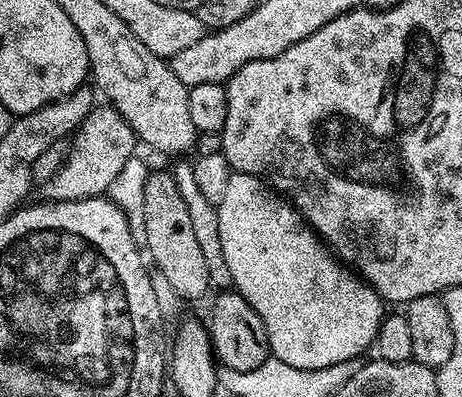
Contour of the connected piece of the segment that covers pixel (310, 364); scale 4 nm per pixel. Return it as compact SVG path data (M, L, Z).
M237 171L229 177L225 198L217 206L221 253L225 253L225 262L229 264L231 287L261 317L274 358L293 369L316 371L359 359L362 351L374 344L385 314L385 300L332 254L299 210L275 188L255 175Z

